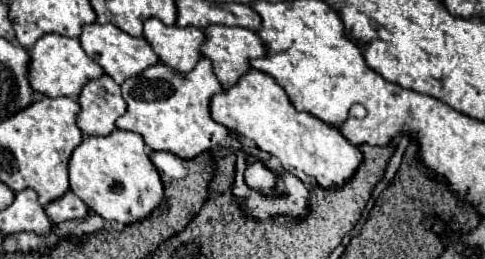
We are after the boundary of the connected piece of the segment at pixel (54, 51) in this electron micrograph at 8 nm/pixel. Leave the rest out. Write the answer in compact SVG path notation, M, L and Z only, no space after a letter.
M49 33L49 35L43 35L41 39L37 39L37 43L29 49L29 57L31 57L29 71L27 71L29 83L31 83L33 91L43 93L47 97L63 95L63 97L75 99L87 81L103 75L103 69L93 59L89 59L87 53L81 49L79 39L63 37L57 33Z

